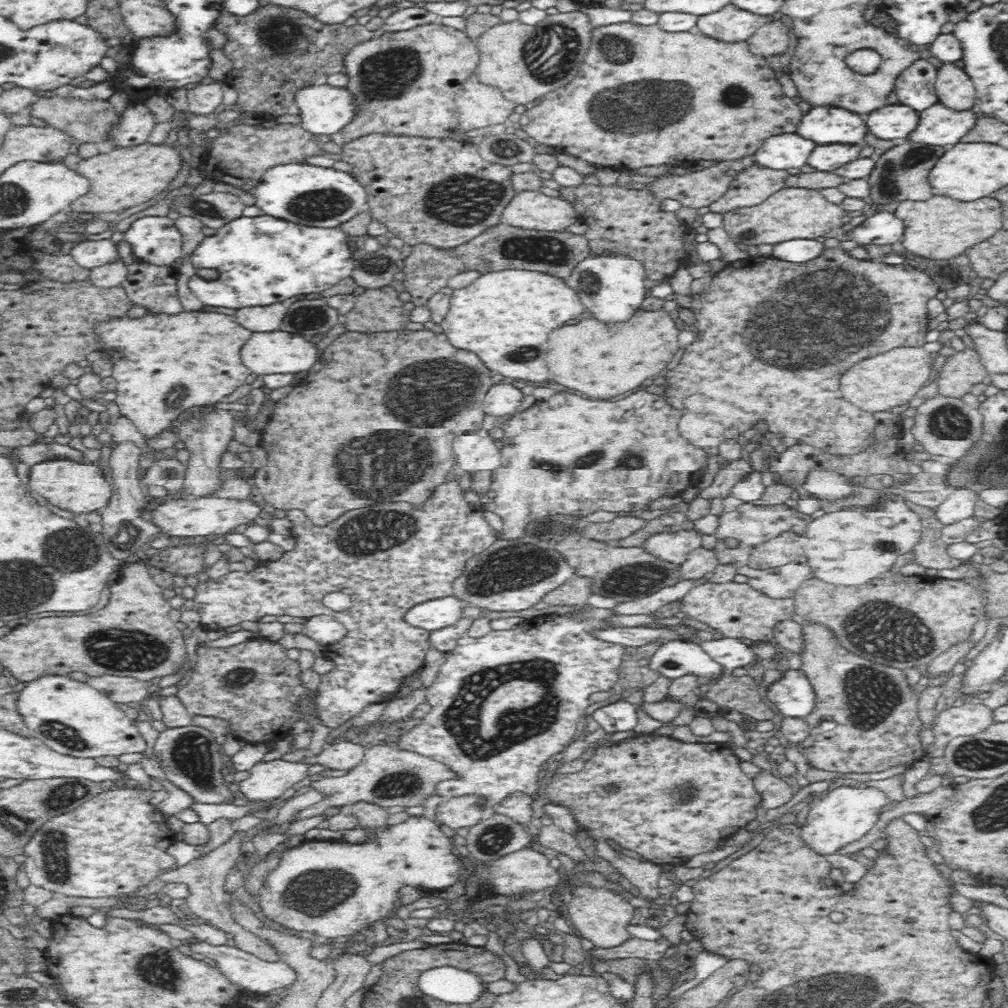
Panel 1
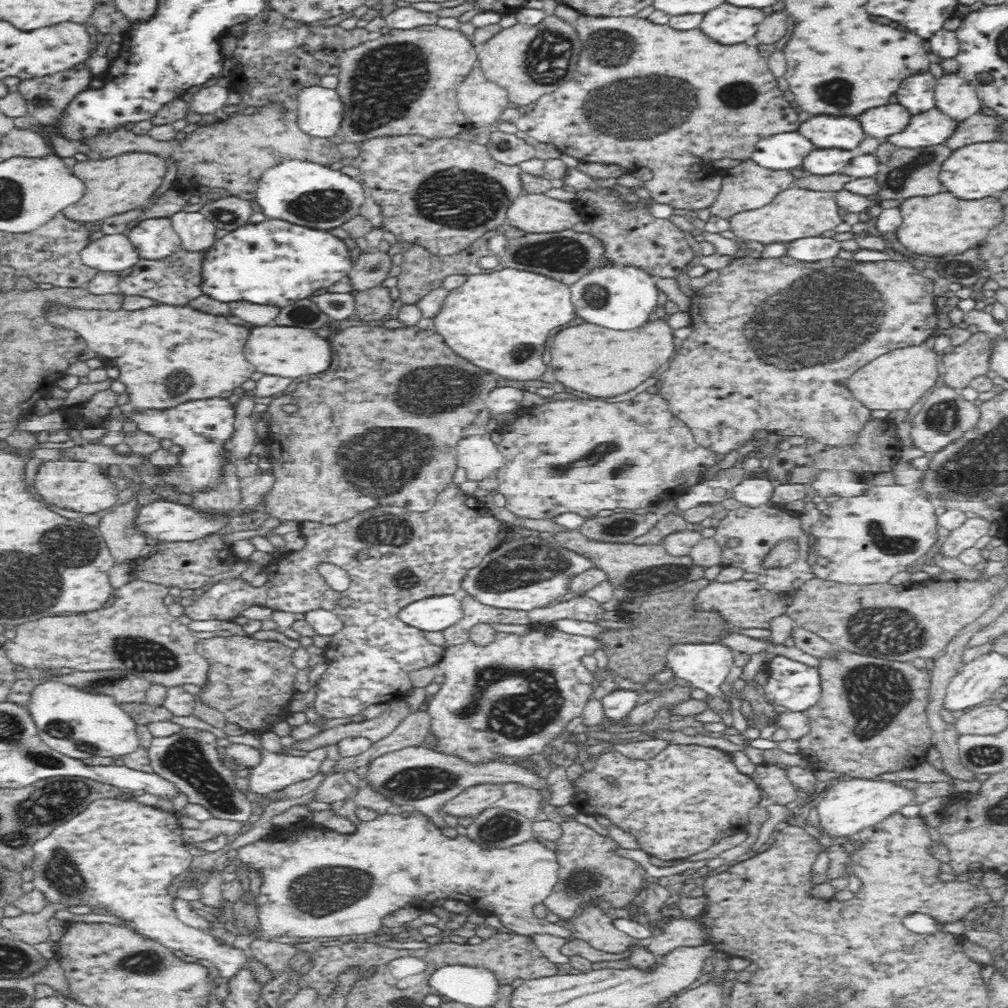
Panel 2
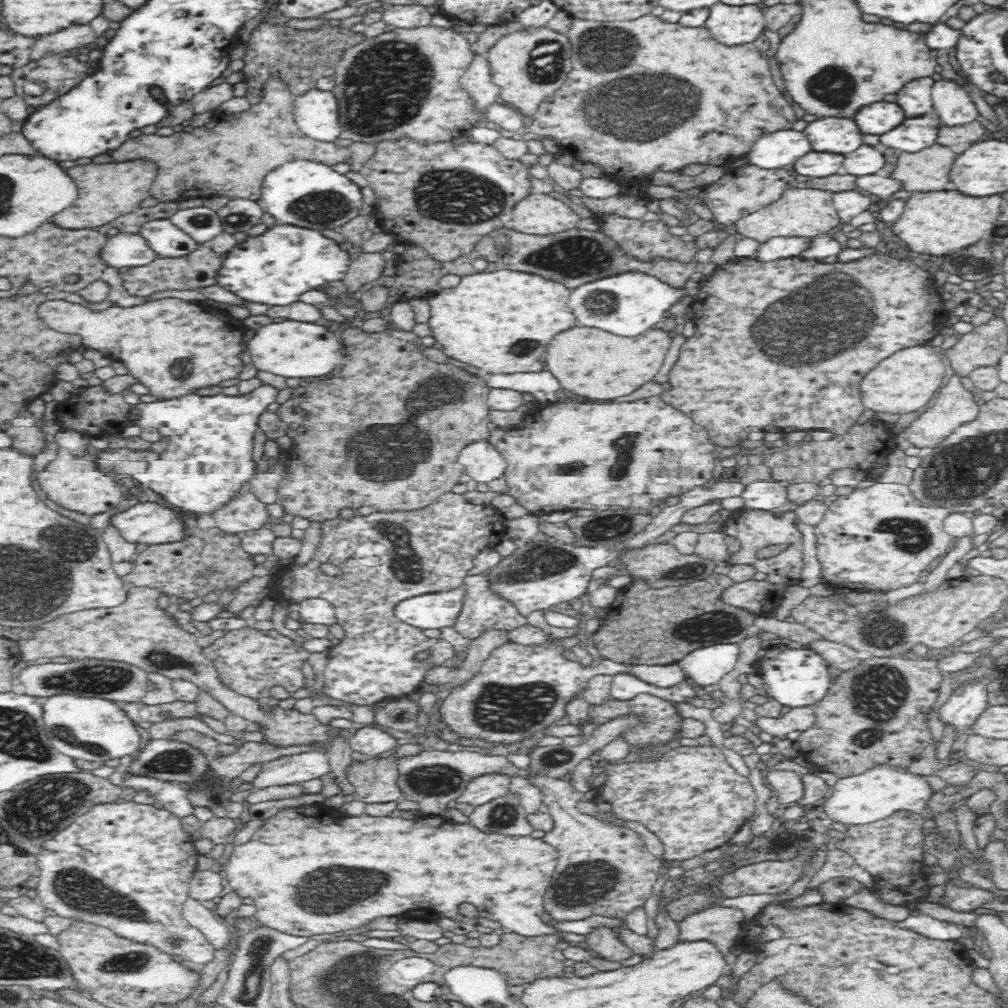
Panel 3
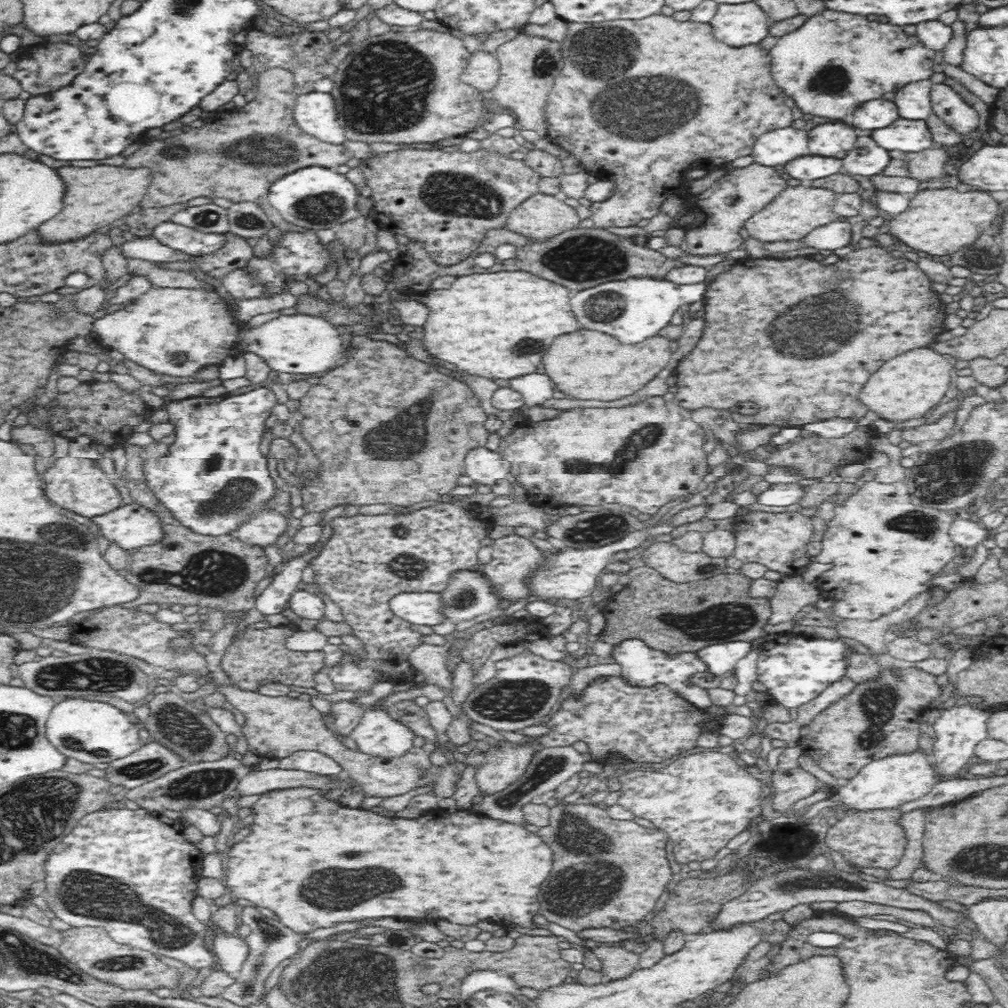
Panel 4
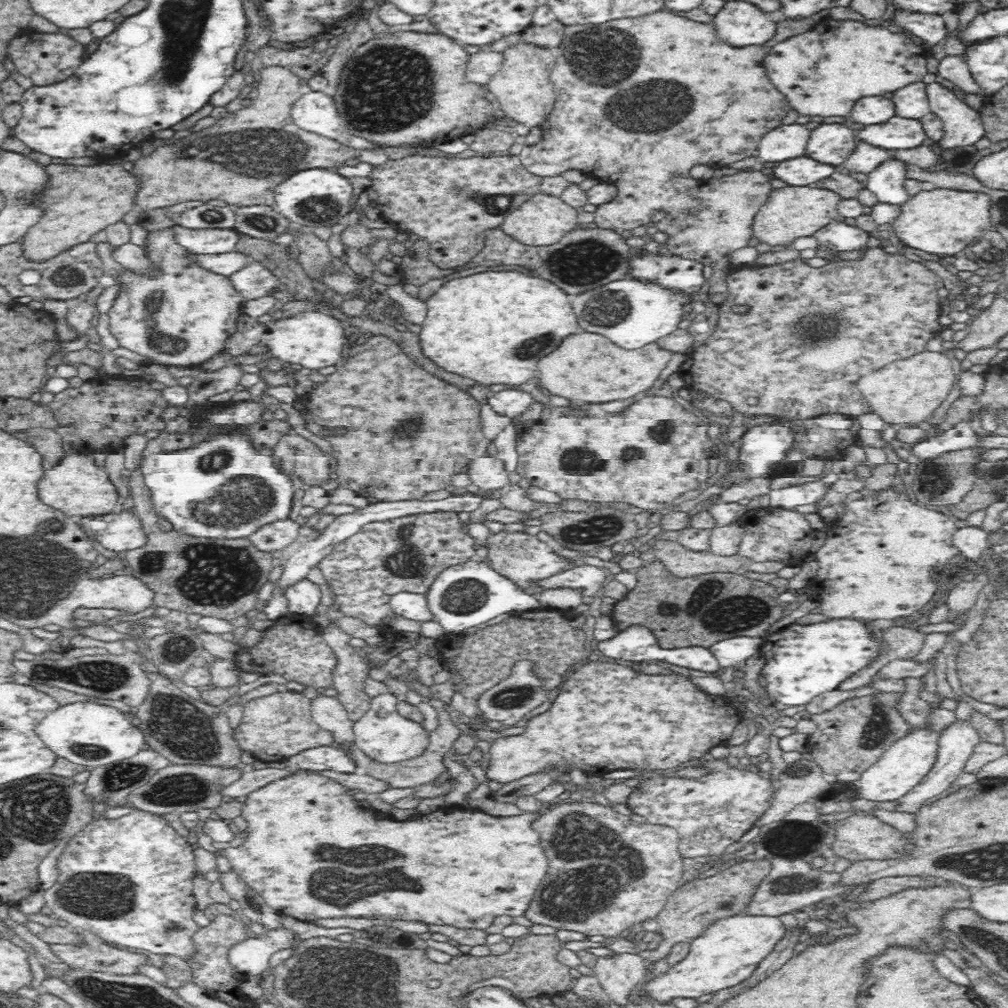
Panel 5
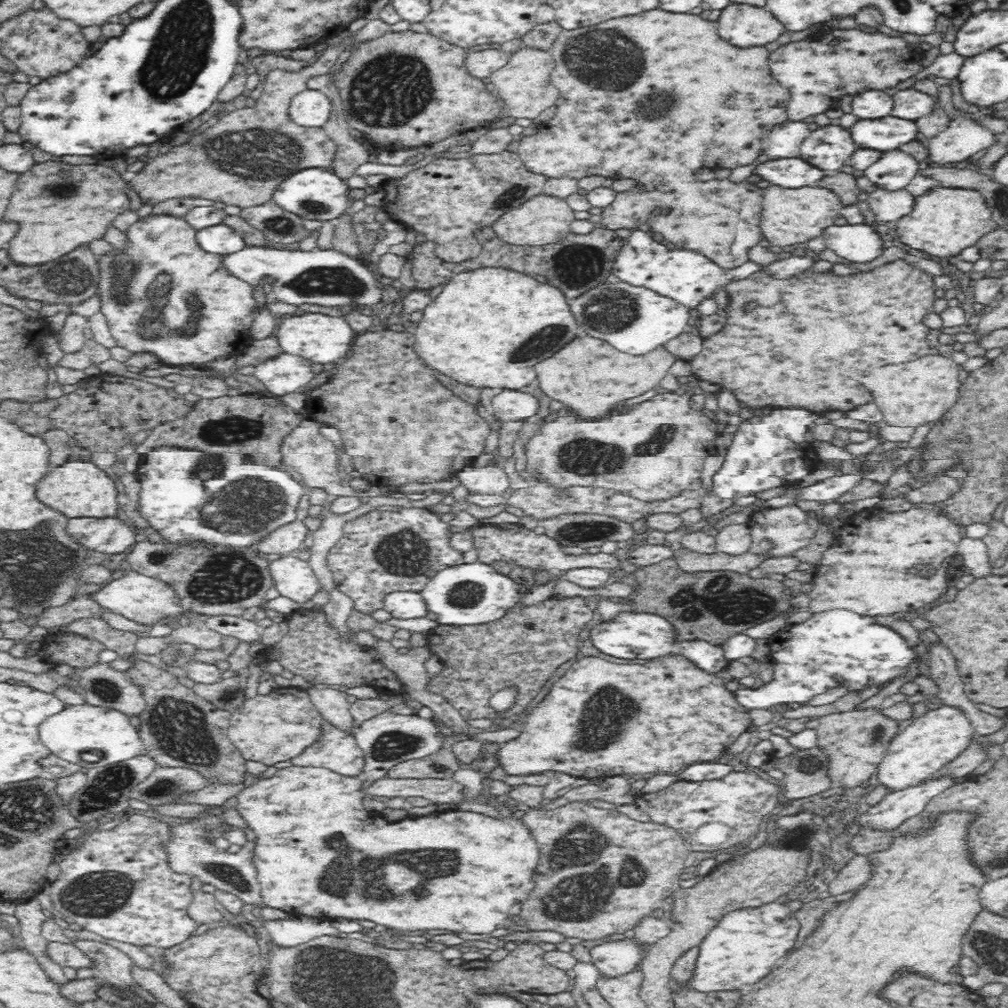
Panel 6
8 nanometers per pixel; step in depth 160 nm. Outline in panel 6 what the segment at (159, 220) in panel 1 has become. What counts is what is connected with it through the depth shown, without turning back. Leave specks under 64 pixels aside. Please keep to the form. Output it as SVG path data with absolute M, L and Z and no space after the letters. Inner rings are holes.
M223 223L196 231L194 240L204 252L214 255L232 254L245 247L243 238Z

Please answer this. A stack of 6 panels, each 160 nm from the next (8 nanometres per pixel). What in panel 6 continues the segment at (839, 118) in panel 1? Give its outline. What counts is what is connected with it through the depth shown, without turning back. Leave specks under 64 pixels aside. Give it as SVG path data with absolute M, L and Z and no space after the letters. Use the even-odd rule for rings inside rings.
M822 126L810 135L800 148L800 158L827 173L846 166L846 160L858 150L856 141L852 140L850 130L842 126Z

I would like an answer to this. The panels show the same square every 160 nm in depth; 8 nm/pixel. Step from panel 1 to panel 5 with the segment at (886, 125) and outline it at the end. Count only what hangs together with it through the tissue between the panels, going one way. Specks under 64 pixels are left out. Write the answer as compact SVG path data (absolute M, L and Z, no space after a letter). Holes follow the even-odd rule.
M870 96L858 100L858 104L852 110L854 112L848 116L848 120L854 120L854 123L863 124L864 127L884 124L896 116L894 102L882 96Z

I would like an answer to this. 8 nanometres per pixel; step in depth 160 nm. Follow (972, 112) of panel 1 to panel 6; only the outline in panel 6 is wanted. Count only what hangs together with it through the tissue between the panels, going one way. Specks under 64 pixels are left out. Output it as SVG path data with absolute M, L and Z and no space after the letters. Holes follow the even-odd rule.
M892 115L879 120L860 120L850 128L850 133L859 147L883 153L899 149L902 144L922 139L913 120Z

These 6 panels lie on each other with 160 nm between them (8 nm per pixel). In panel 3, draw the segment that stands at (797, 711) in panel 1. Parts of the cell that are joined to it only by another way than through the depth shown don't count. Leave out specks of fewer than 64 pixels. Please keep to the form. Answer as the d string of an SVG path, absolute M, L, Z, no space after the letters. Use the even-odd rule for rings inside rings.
M761 648L758 656L758 674L764 681L763 688L767 696L772 696L790 708L800 708L814 705L826 690L830 688L830 673L828 664L813 650L806 648Z

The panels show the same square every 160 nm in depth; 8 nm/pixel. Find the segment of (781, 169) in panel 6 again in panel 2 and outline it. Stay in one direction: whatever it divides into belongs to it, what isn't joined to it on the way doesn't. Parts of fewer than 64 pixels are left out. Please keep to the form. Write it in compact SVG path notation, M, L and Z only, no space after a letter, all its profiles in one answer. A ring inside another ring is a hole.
M830 148L830 150L814 150L806 160L804 168L806 173L817 175L828 175L832 172L842 172L844 166L852 160L859 152L854 150L842 150L842 148Z

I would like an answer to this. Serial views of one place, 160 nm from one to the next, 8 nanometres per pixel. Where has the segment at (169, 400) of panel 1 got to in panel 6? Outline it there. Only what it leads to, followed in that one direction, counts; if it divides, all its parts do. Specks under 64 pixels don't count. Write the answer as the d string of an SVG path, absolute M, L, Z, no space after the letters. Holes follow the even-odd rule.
M146 216L138 222L134 222L125 232L128 237L128 248L121 257L115 257L115 262L111 264L100 264L98 272L102 272L100 281L100 292L102 292L102 312L108 319L109 332L113 336L118 347L126 348L133 353L152 353L163 362L164 365L170 366L200 366L208 360L213 361L220 357L230 357L242 354L247 342L250 340L250 326L257 314L252 296L253 287L249 282L236 278L221 266L221 255L214 255L204 252L194 240L195 232L183 218L175 216Z

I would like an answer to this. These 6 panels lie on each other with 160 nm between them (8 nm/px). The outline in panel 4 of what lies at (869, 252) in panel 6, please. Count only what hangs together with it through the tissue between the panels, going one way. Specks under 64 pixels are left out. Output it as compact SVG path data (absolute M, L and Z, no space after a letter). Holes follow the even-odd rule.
M843 220L818 228L801 238L804 247L816 248L816 250L842 248L850 244L852 227Z

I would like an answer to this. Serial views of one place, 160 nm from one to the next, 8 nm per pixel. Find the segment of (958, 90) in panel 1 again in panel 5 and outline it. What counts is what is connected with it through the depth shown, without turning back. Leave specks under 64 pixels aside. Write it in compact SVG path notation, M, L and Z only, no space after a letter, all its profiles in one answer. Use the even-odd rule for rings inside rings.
M936 81L927 85L931 112L942 120L944 139L937 142L946 150L974 145L985 135L980 112L962 102L953 90Z

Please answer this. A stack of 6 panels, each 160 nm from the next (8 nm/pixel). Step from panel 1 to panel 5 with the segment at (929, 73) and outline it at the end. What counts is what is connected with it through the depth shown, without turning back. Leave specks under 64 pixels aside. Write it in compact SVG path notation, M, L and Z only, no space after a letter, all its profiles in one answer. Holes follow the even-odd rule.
M918 81L894 92L891 99L896 115L906 119L921 120L931 112L927 98L927 85Z

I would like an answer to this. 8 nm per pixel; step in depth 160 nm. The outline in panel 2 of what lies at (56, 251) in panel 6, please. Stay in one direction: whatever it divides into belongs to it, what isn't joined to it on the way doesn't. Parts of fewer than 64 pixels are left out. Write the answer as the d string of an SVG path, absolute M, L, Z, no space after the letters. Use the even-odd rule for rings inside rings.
M127 152L112 158L78 161L76 166L72 166L72 172L80 180L84 180L88 188L81 200L62 212L72 220L87 223L132 210L141 210L151 200L152 194L164 184L168 164L158 153Z

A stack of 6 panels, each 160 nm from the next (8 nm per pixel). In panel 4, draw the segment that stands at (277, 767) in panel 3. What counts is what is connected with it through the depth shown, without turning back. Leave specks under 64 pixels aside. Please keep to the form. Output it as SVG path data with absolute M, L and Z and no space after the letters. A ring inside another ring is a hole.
M299 750L286 758L279 758L278 769L296 770L318 776L340 776L343 770L335 760L315 750Z

